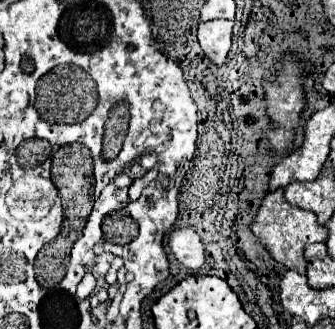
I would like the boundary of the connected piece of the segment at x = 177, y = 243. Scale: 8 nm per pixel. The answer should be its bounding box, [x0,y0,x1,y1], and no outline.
[168,228,204,270]

